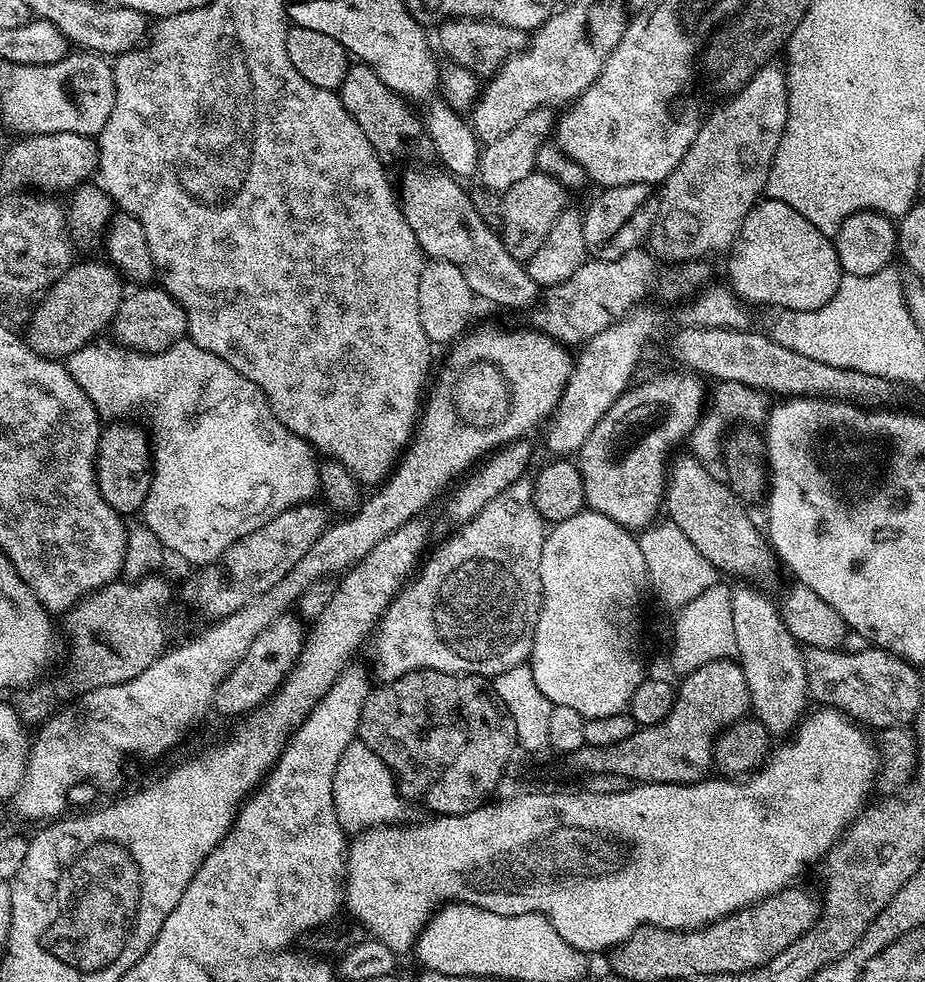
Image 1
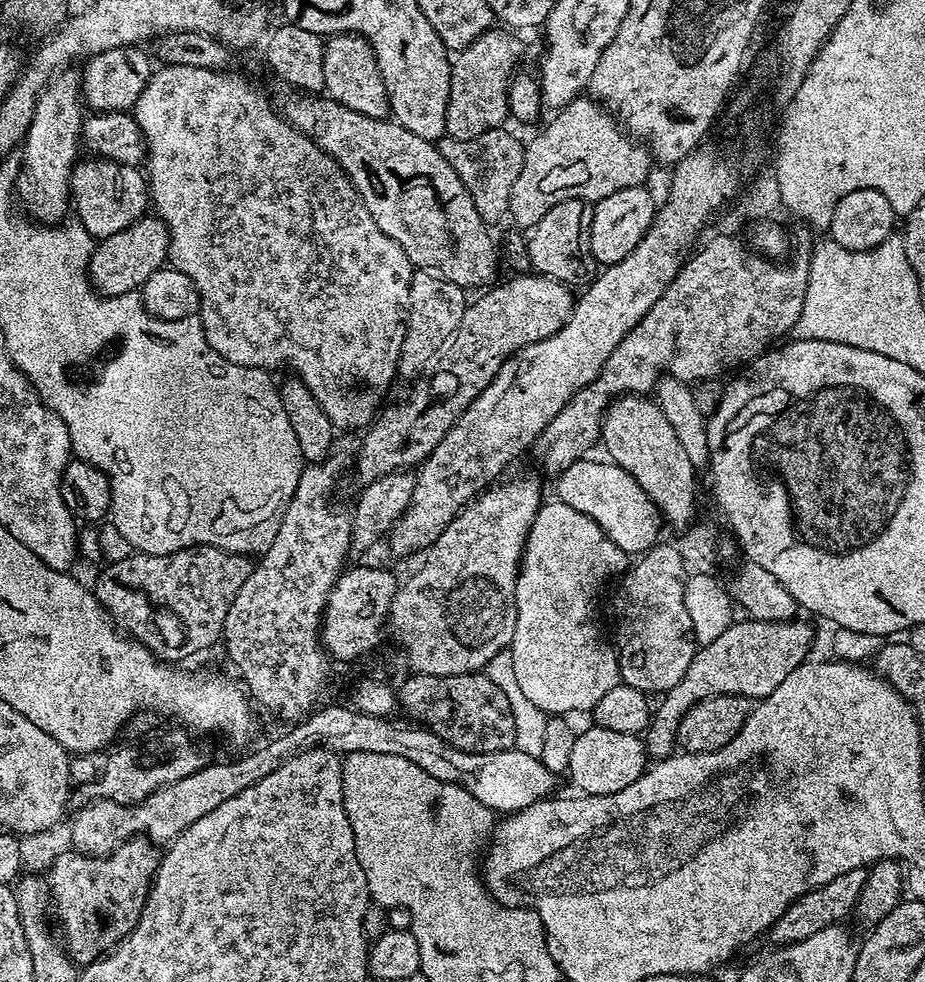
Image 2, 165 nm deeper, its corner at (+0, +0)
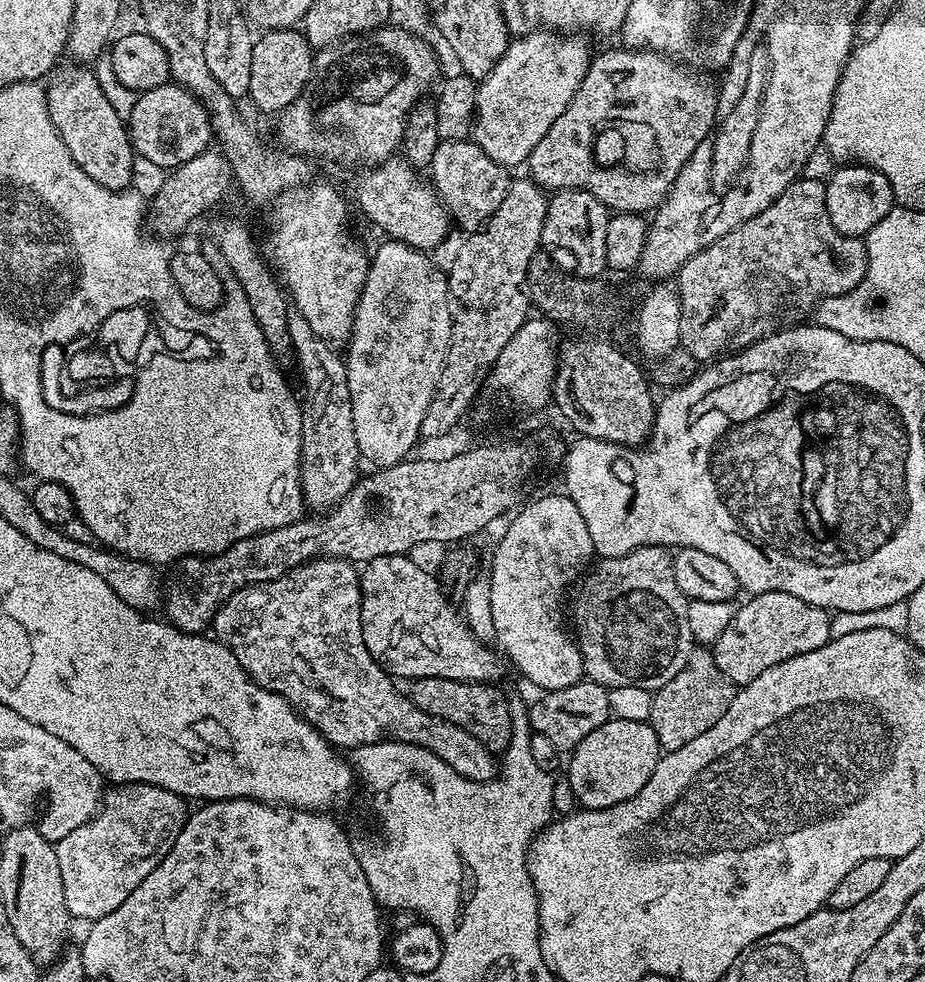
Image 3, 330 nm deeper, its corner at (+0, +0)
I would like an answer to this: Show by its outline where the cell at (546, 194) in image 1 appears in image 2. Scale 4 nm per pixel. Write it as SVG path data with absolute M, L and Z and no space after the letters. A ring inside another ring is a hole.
M591 98L571 100L553 116L546 128L527 141L522 174L510 194L508 216L524 230L535 228L558 202L595 202L618 194L618 190L639 188L654 165L652 153L633 139L603 104Z

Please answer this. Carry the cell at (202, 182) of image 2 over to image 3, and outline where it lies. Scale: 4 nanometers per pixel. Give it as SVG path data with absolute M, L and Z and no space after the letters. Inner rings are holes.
M312 183L285 192L271 205L272 225L268 228L266 256L282 277L291 307L310 322L314 334L333 346L340 346L352 334L370 256L348 233L348 204L343 194L332 184Z

